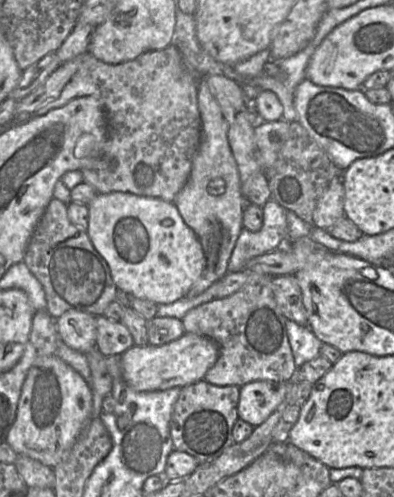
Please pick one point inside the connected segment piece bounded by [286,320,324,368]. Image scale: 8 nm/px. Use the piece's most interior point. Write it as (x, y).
(305, 346)

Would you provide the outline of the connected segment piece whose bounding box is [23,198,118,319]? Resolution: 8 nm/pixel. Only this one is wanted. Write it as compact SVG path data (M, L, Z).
M52 198L30 239L23 261L43 285L47 300L46 310L54 319L69 310L104 316L108 305L116 300L118 288L112 279L107 261L94 247L87 230L71 221L68 206L69 204Z

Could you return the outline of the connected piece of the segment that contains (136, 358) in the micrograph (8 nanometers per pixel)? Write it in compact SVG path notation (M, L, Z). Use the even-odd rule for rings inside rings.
M184 333L175 341L161 346L135 346L121 355L123 378L139 392L165 391L174 387L194 384L204 377L219 357L217 343L206 336Z

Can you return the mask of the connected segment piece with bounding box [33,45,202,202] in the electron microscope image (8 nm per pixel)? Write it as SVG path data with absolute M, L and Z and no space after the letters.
M170 45L162 50L145 52L133 60L119 64L105 63L87 51L82 56L79 69L59 97L36 110L33 117L44 115L83 96L93 96L101 102L108 126L107 140L100 155L80 169L84 181L91 184L98 193L129 192L173 202L190 176L193 159L200 146L202 129L198 79L178 48Z

